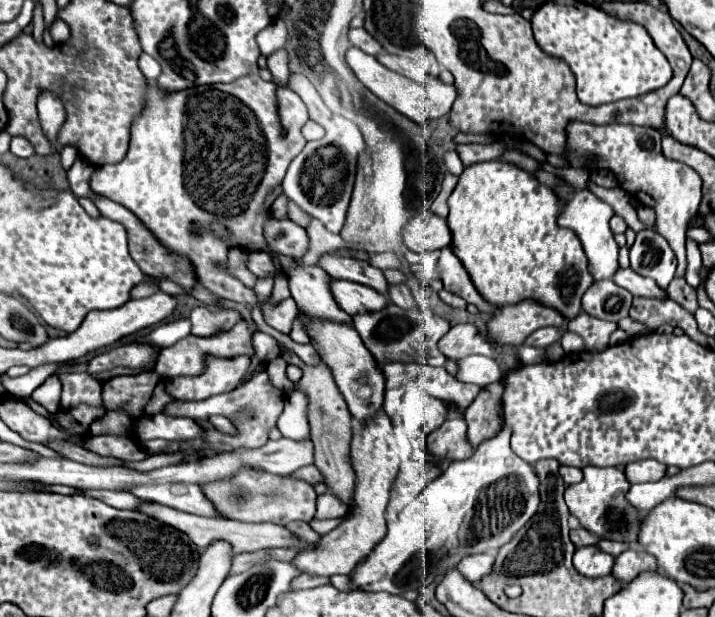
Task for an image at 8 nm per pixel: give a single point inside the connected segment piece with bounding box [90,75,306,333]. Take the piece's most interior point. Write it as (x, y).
(211, 154)

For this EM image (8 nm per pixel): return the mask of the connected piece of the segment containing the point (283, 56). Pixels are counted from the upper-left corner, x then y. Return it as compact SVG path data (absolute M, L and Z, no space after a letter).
M278 49L268 57L268 69L272 71L276 85L286 85L286 79L290 73L288 63L290 63L290 57L288 57L286 49Z

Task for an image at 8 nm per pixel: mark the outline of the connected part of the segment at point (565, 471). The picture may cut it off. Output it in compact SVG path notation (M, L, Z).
M560 465L560 475L562 475L566 485L582 481L582 471L578 467L572 467L572 465Z

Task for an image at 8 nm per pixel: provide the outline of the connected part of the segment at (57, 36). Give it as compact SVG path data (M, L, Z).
M56 19L56 21L52 23L52 27L50 27L50 35L52 35L54 43L62 45L62 41L68 41L68 39L70 39L70 27L64 25L62 19Z

